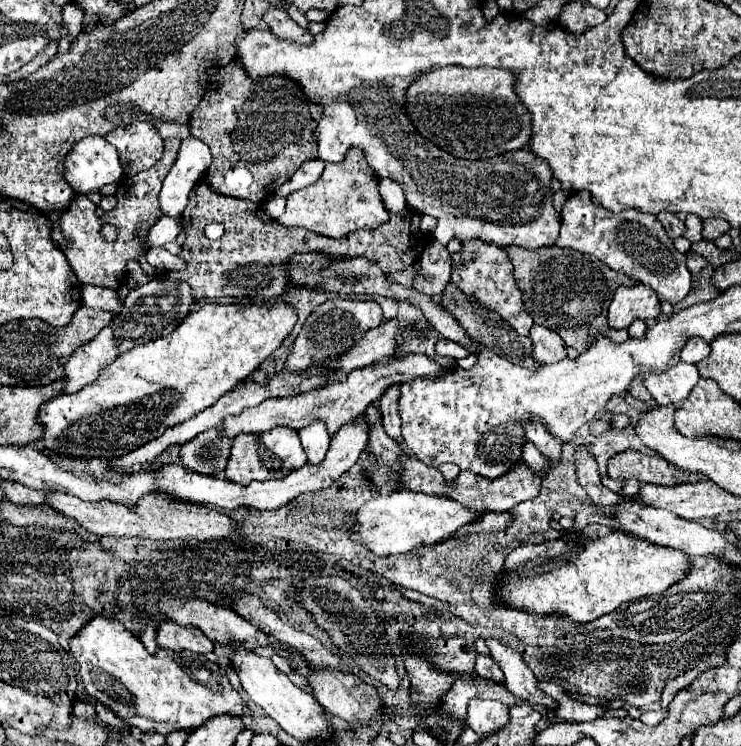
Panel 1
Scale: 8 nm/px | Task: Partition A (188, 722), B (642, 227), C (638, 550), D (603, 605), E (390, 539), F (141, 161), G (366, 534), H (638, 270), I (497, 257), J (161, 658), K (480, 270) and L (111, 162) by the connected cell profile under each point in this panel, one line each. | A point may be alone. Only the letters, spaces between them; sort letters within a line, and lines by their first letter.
A J
B H
C D
E G
F
I K
L

